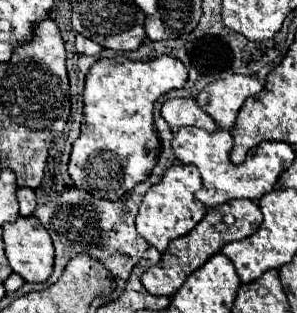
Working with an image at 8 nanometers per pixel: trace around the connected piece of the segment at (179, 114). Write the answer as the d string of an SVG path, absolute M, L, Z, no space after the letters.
M192 97L168 99L162 105L162 117L166 119L166 123L170 125L172 131L178 131L180 127L188 127L188 125L196 125L210 133L218 131L218 125L214 123L214 119L208 113L204 113Z

